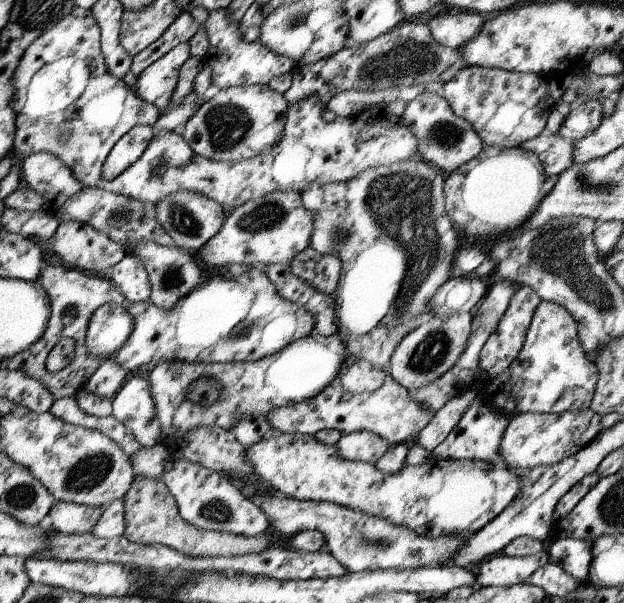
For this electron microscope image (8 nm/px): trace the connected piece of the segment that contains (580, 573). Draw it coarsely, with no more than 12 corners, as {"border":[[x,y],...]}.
{"border":[[552,540],[551,561],[582,585],[594,558],[593,541]]}

